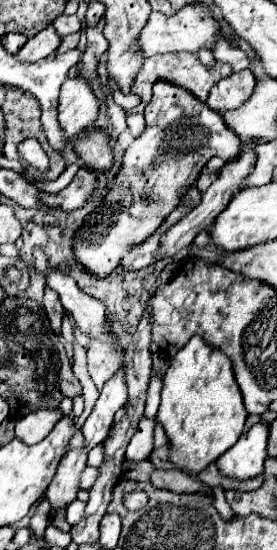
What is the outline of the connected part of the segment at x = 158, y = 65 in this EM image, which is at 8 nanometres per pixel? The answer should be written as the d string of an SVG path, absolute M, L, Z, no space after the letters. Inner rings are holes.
M188 52L156 54L156 56L144 60L144 64L142 64L142 68L140 68L140 72L138 72L136 80L134 80L132 92L138 94L144 102L148 102L150 96L152 96L152 84L154 84L156 80L168 80L168 82L172 82L172 84L178 84L178 86L182 86L182 88L188 88L194 96L198 96L202 102L206 102L206 98L208 98L208 94L210 94L210 88L212 88L218 80L222 80L224 76L230 76L230 74L232 74L232 66L228 66L228 64L218 64L218 62L216 62L216 66L212 66L212 68L208 70L208 68L204 68L204 66L200 64L198 56L188 54Z

